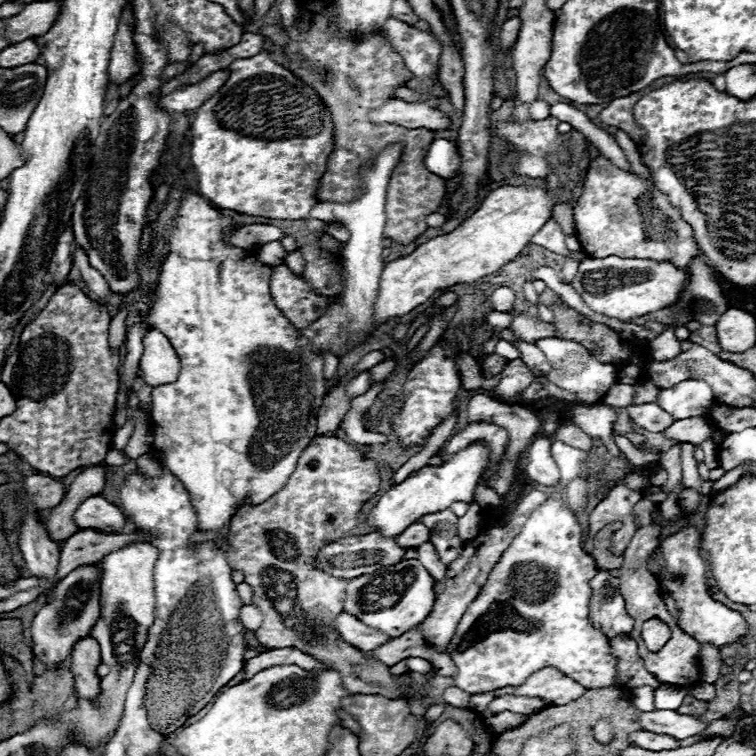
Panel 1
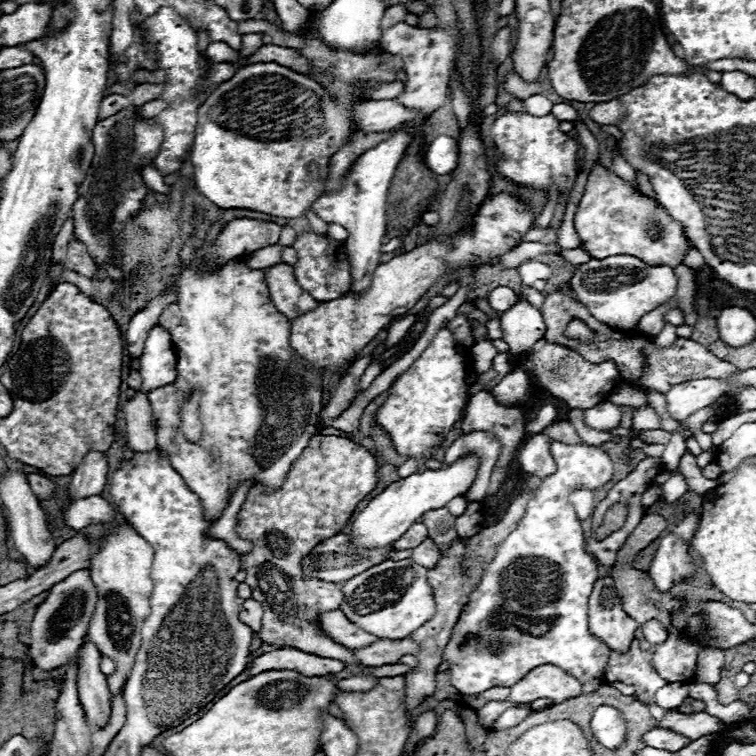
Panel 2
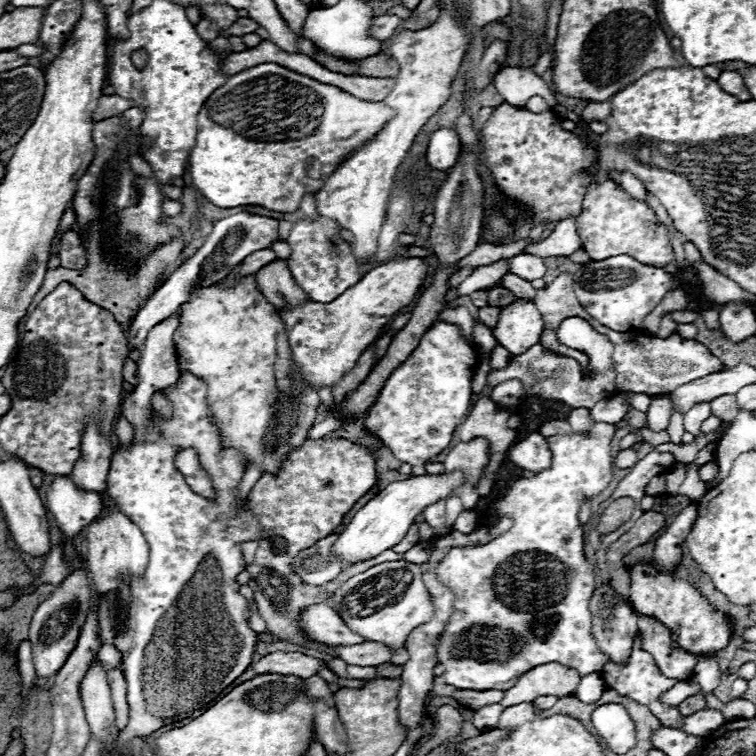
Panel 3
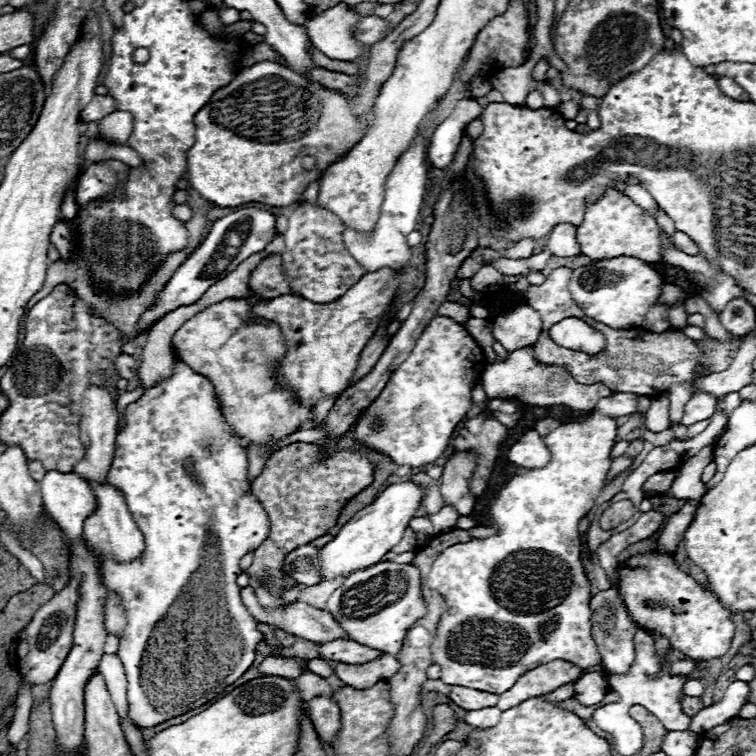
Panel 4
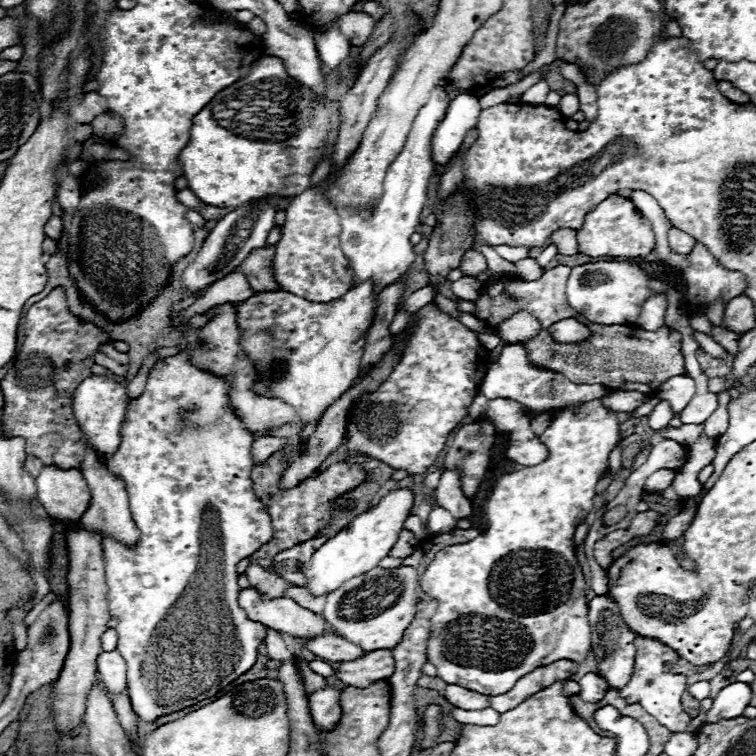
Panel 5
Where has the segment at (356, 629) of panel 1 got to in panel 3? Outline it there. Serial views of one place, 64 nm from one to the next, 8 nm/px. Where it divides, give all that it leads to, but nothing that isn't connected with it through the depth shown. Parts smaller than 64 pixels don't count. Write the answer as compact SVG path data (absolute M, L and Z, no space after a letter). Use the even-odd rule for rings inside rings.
M314 604L302 610L300 630L304 632L306 638L322 644L362 644L364 640L358 638L338 616L336 610L332 610L326 604Z

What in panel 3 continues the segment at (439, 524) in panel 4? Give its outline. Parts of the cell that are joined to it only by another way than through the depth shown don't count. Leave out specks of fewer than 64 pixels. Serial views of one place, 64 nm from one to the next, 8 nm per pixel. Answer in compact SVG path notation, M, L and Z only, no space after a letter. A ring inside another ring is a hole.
M448 498L446 500L446 526L452 526L454 520L462 514L462 504L458 498Z

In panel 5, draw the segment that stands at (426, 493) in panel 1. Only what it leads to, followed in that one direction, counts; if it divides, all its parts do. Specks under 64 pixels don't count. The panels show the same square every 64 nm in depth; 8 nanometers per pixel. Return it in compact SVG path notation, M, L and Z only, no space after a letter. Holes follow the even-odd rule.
M408 488L392 490L380 500L380 504L376 504L372 510L360 514L358 518L354 518L354 522L350 522L334 538L330 538L326 544L322 544L312 554L312 558L304 570L304 578L306 578L304 588L308 588L318 598L322 594L338 590L344 582L376 568L378 562L384 556L388 556L394 542L398 540L398 532L402 530L402 524L404 524L406 516L410 514L412 500L414 500L414 496Z

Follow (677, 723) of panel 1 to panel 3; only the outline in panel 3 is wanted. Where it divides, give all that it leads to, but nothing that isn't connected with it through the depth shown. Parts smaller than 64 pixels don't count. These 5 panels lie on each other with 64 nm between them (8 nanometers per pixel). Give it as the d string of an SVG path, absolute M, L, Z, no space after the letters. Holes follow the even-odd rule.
M704 708L692 716L686 716L684 720L684 732L694 734L694 736L706 736L710 732L714 732L718 726L722 726L726 720L722 716L720 710L712 710L712 708Z

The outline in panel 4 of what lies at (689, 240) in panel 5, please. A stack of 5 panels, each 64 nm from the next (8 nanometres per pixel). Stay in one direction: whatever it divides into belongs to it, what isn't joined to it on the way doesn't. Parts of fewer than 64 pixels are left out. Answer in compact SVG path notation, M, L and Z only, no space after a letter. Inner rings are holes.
M676 230L676 232L672 234L672 242L676 244L678 250L682 250L682 252L686 252L686 254L690 254L690 256L696 256L696 254L698 254L696 242L694 242L690 236L686 236L684 232L680 232L680 230Z

